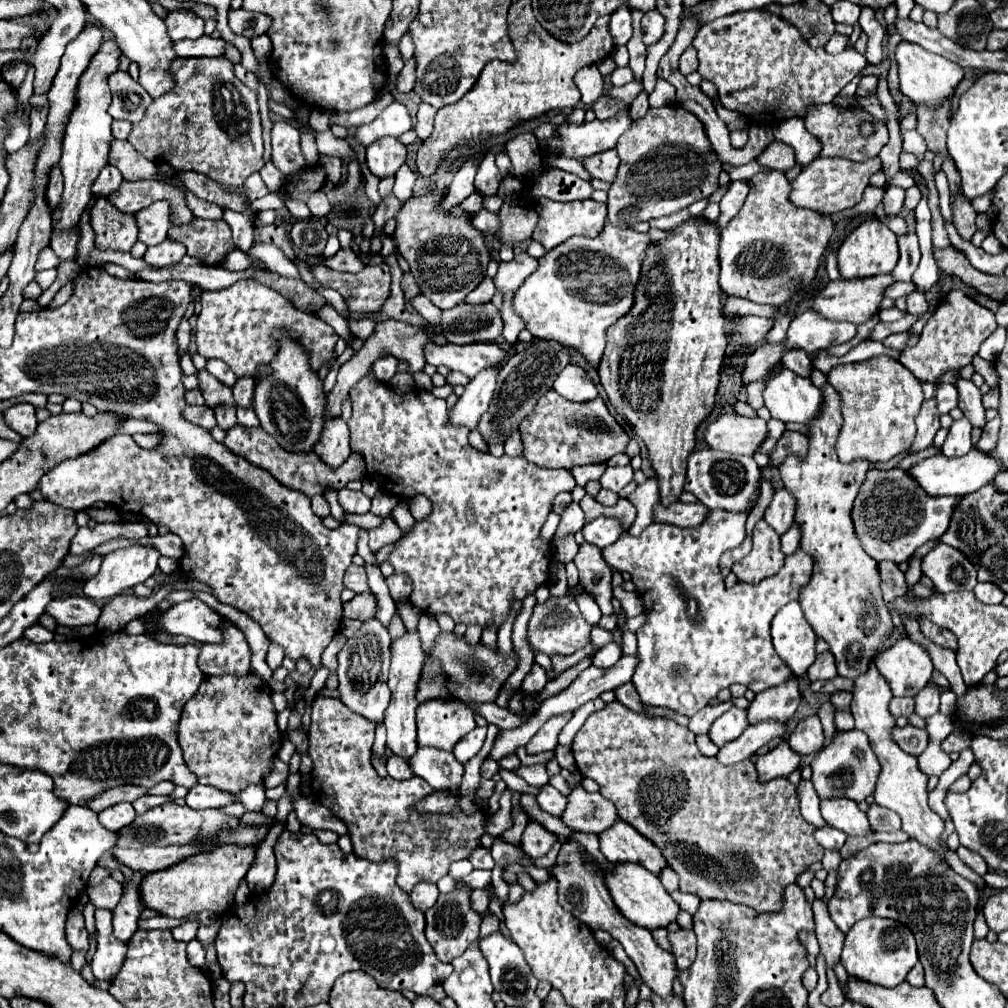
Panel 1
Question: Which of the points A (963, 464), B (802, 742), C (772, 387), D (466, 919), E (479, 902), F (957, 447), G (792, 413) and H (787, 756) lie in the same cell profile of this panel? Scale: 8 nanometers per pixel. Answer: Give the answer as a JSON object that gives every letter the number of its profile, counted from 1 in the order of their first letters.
{"A":1,"B":2,"C":3,"D":4,"E":5,"F":6,"G":3,"H":7}

